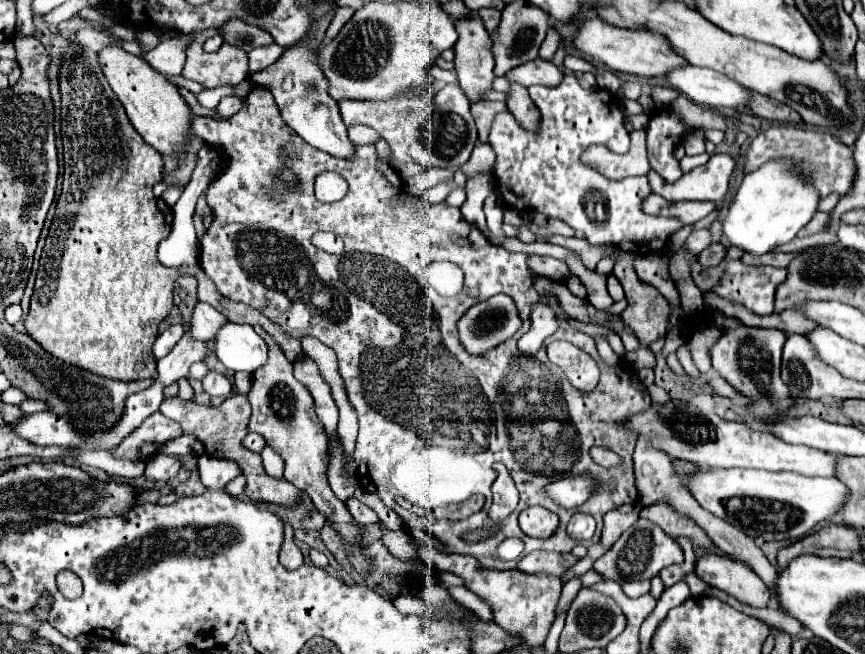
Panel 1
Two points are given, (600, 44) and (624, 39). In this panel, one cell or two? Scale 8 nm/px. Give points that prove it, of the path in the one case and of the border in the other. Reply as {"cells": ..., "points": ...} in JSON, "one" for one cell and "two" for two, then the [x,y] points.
{"cells":"one","points":[[612,38]]}

